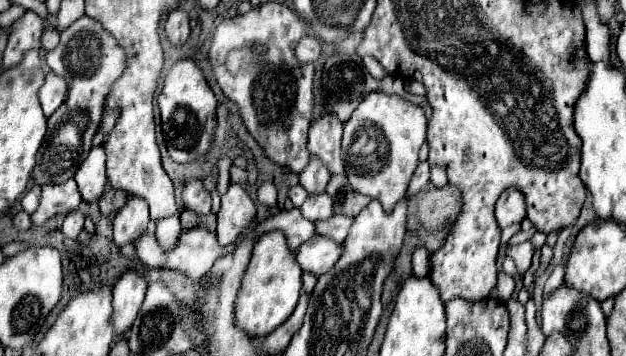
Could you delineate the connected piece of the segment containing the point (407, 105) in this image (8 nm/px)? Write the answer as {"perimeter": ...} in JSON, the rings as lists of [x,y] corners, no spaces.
{"perimeter":[[[375,91],[367,95],[353,111],[343,127],[343,159],[351,187],[381,201],[385,211],[393,211],[395,203],[405,197],[409,181],[419,163],[419,147],[425,143],[427,117],[425,111],[397,95]]]}

